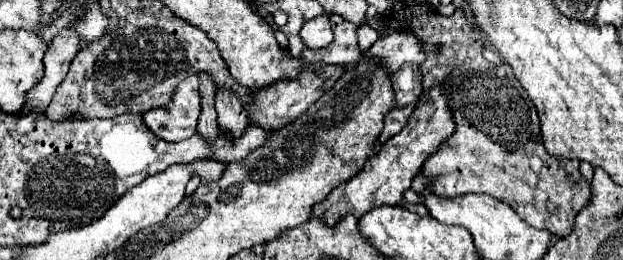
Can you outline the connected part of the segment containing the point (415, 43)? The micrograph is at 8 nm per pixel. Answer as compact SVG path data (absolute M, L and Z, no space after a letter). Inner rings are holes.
M390 33L380 37L374 47L370 47L364 57L378 57L390 73L398 71L404 63L424 63L424 41L412 33Z

